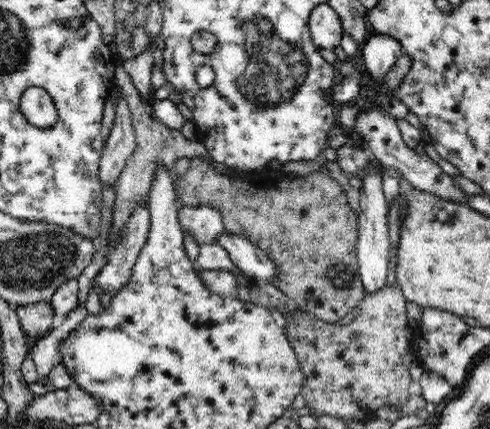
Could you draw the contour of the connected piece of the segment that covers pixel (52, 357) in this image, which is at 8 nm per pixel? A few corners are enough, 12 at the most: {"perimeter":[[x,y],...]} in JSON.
{"perimeter":[[85,306],[67,313],[62,325],[31,342],[40,377],[62,363],[60,343],[86,319]]}

